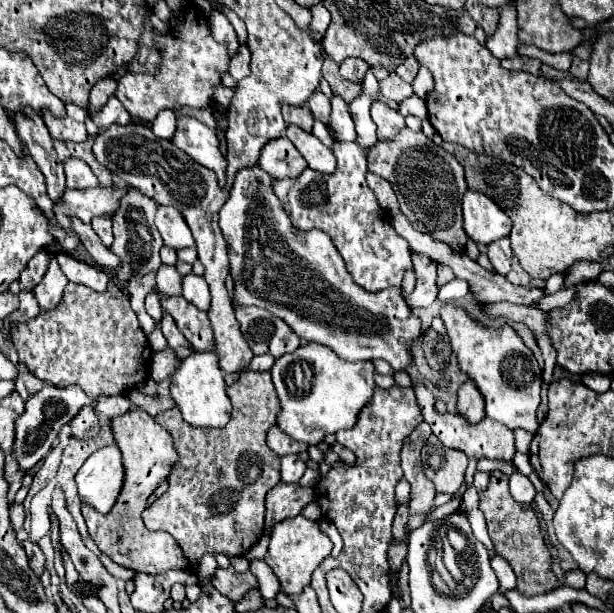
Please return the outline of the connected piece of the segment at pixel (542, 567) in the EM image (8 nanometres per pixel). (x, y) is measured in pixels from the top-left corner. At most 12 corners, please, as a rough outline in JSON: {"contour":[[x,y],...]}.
{"contour":[[504,472],[490,476],[480,508],[496,552],[526,596],[558,578],[536,510],[510,496]]}

